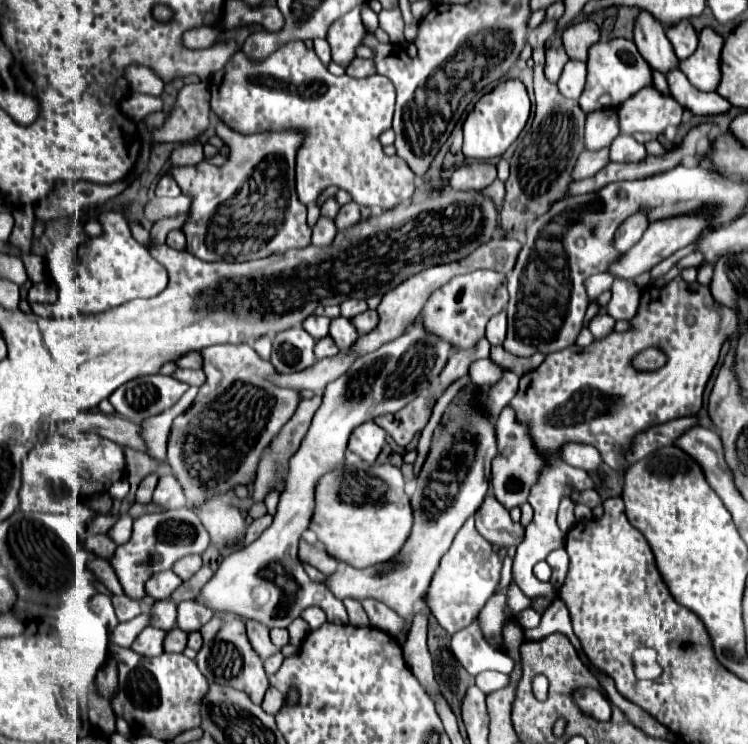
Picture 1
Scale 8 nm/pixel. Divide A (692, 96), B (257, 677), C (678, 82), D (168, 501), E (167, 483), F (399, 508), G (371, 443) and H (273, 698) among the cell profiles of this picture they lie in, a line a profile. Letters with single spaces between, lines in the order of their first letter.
A C
B
D E
F
G
H

